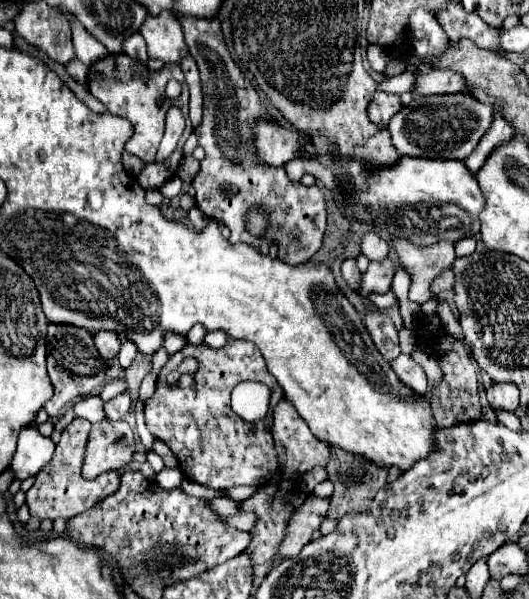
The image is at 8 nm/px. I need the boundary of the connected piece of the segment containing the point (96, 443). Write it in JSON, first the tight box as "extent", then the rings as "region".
{"extent":[83,421,135,479],"region":[[[111,421],[95,423],[87,437],[87,451],[83,461],[83,477],[95,479],[107,471],[125,469],[135,453],[133,431],[127,423]]]}

